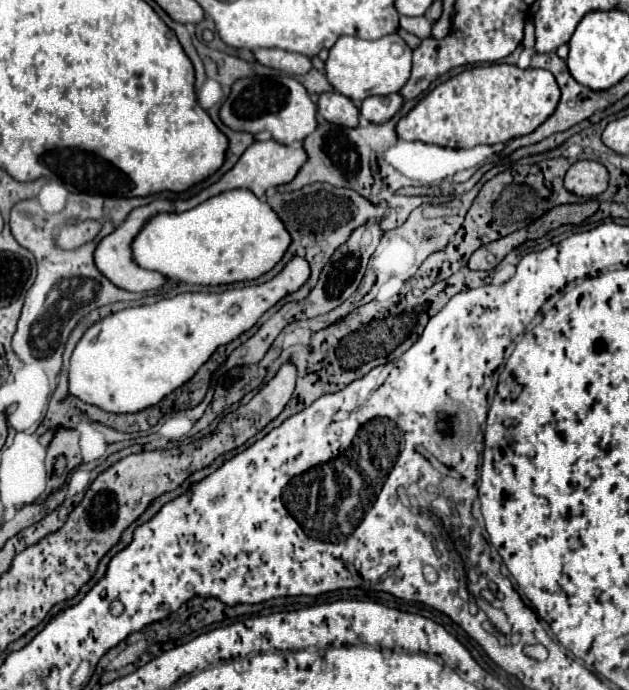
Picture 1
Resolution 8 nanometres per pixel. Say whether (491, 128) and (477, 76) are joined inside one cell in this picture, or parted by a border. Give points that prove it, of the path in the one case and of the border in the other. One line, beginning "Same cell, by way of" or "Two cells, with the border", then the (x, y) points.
Same cell, by way of (486, 130), (488, 106)

